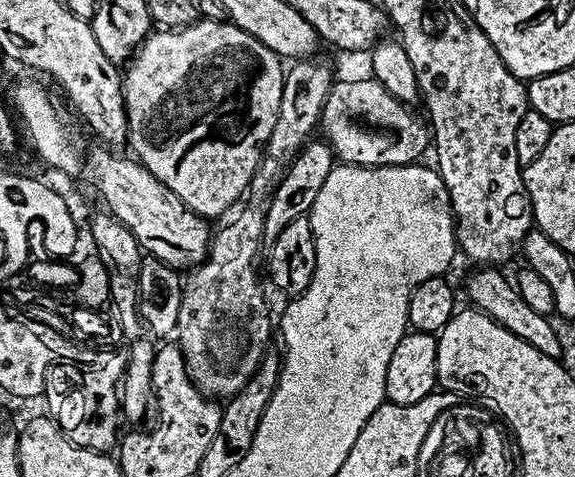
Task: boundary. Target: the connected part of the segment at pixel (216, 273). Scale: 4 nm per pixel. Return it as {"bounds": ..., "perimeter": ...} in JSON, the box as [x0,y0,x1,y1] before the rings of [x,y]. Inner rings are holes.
{"bounds":[177,56,333,400],"perimeter":[[[308,56],[290,63],[281,88],[281,108],[277,108],[277,124],[273,124],[273,132],[269,132],[263,161],[260,162],[258,170],[251,178],[249,193],[242,203],[243,211],[232,222],[227,222],[220,230],[214,231],[207,248],[206,258],[186,275],[183,282],[177,345],[183,353],[187,373],[191,375],[195,385],[215,400],[235,397],[241,388],[245,388],[248,380],[258,372],[264,356],[269,353],[267,341],[271,338],[271,330],[273,334],[273,318],[267,315],[267,302],[263,299],[263,286],[259,283],[259,270],[255,267],[255,261],[258,258],[260,261],[261,251],[265,246],[263,229],[265,228],[265,212],[269,212],[269,200],[273,200],[273,192],[277,192],[277,184],[281,184],[285,172],[291,166],[291,161],[307,145],[314,135],[311,133],[314,130],[316,133],[323,117],[325,100],[333,85],[330,64],[318,62],[317,59],[318,57]]]}

